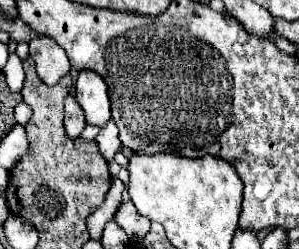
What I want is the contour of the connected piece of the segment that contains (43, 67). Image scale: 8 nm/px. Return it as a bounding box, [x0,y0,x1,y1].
[29,36,71,86]

